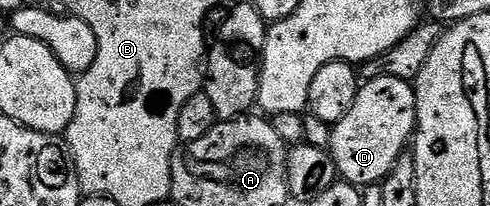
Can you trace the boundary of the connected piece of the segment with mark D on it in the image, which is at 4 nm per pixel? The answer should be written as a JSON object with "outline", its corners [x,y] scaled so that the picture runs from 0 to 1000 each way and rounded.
{"outline":[[[765,364],[749,379],[733,417],[731,466],[724,500],[718,505],[718,529],[710,529],[710,549],[702,549],[702,568],[694,568],[694,587],[673,621],[669,728],[692,854],[704,883],[733,917],[778,893],[780,874],[792,859],[800,801],[808,801],[812,767],[839,709],[845,621],[851,607],[845,427],[831,388],[790,364]]]}

